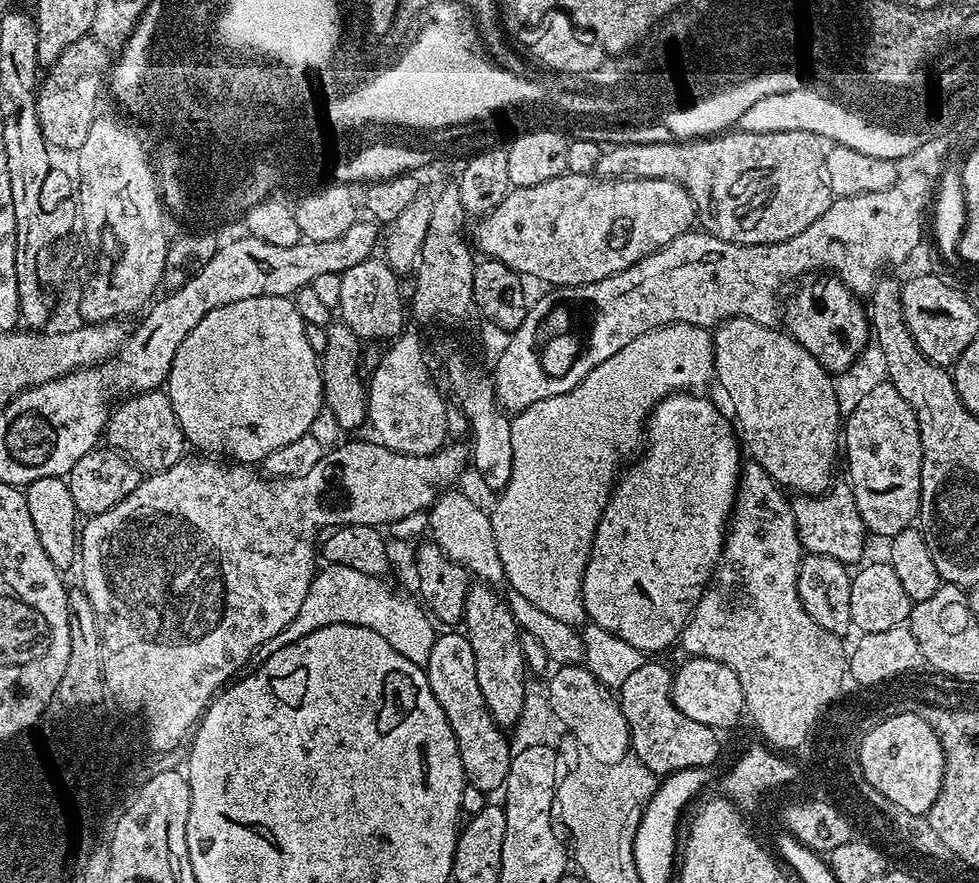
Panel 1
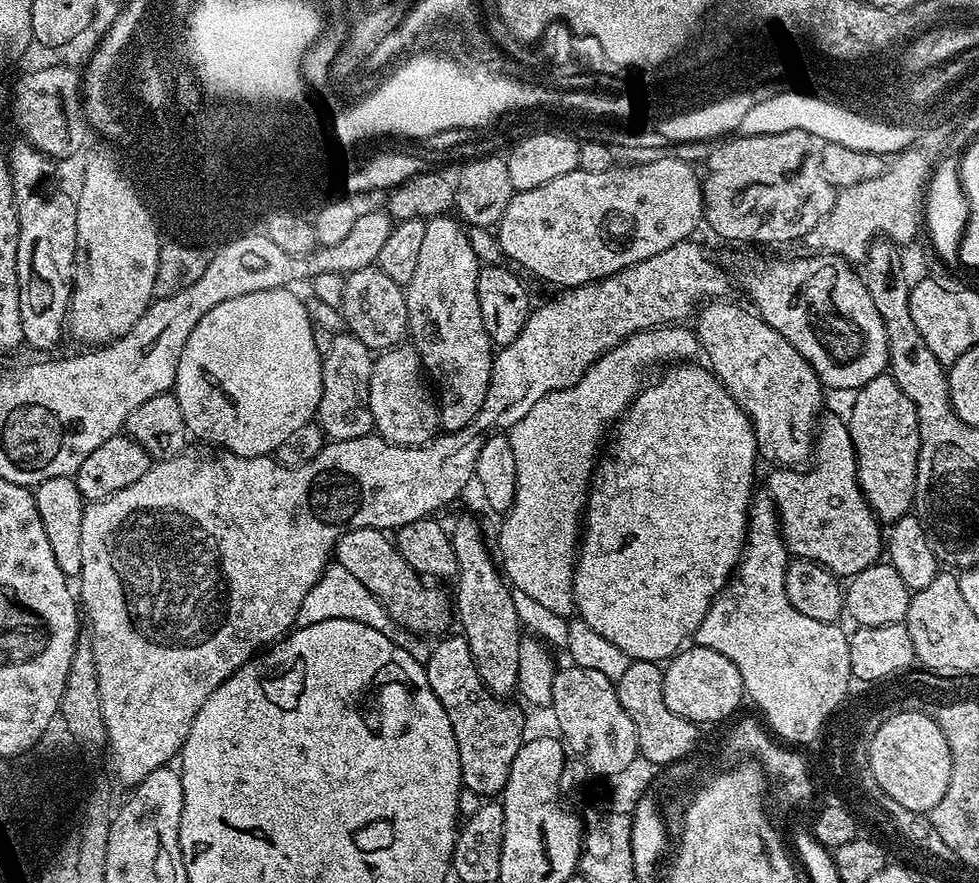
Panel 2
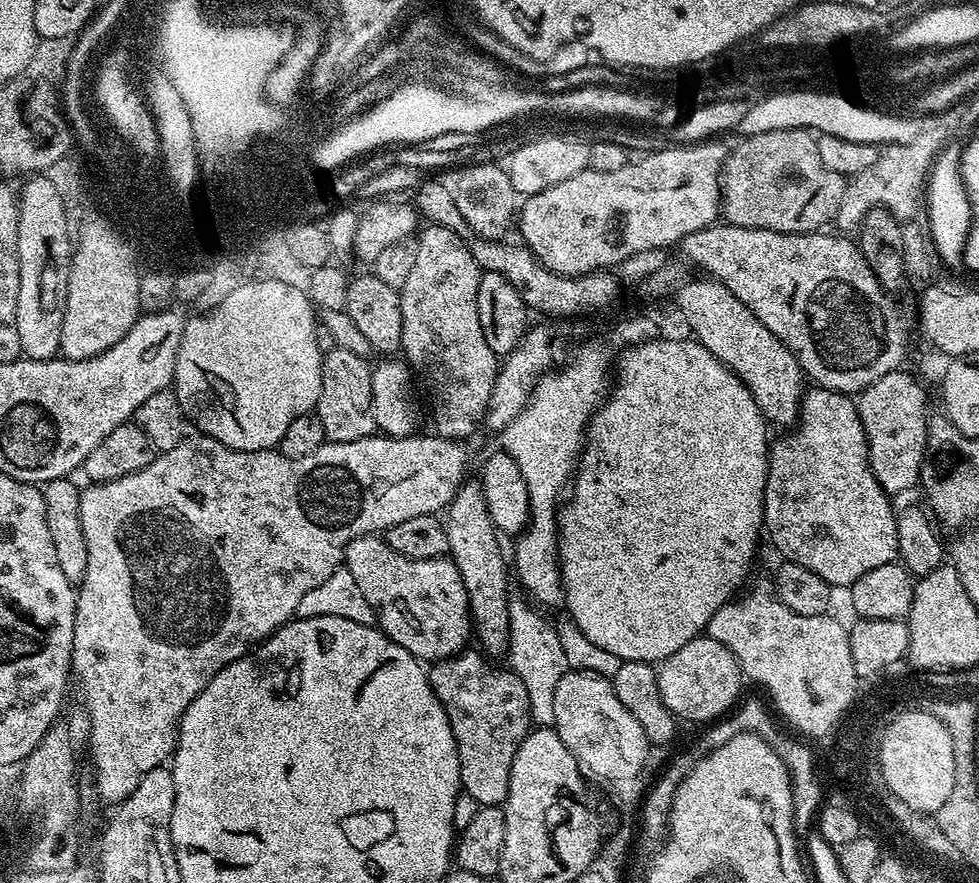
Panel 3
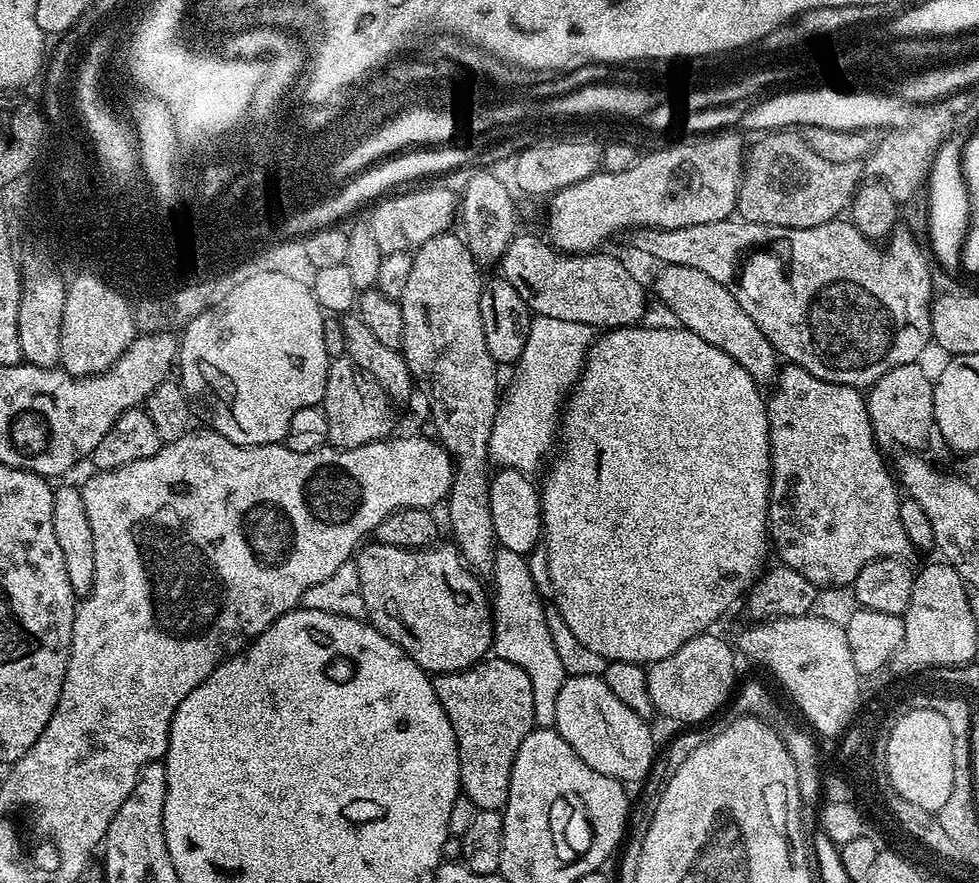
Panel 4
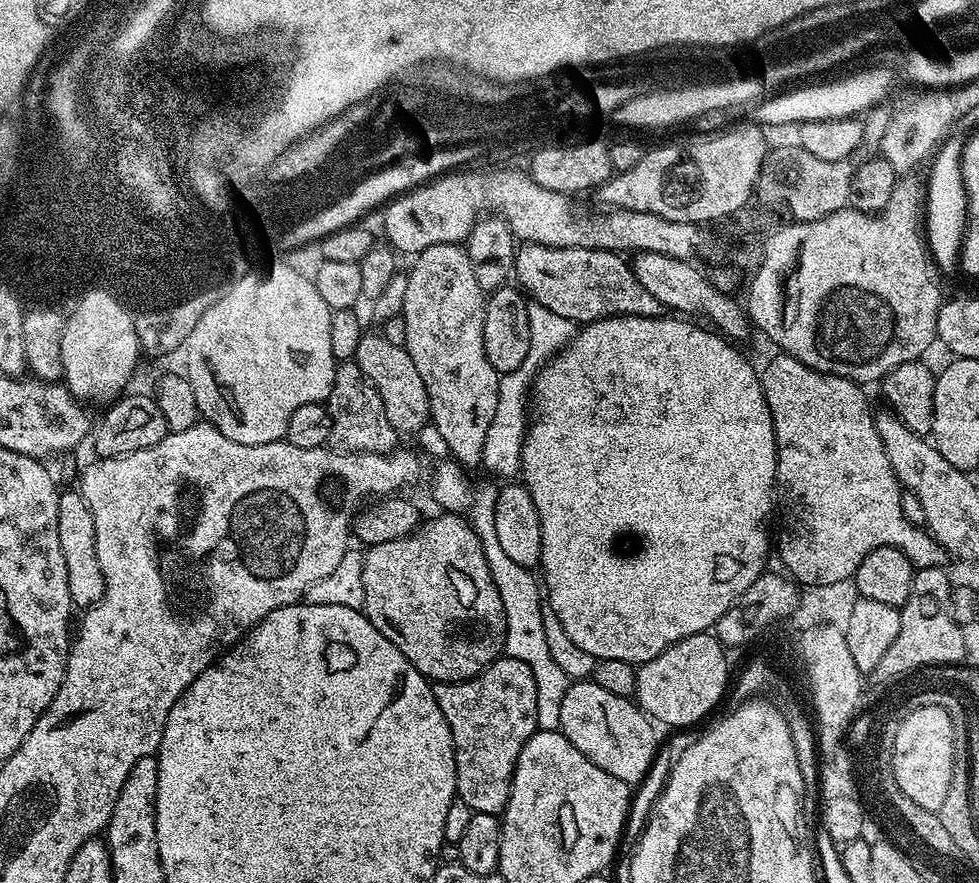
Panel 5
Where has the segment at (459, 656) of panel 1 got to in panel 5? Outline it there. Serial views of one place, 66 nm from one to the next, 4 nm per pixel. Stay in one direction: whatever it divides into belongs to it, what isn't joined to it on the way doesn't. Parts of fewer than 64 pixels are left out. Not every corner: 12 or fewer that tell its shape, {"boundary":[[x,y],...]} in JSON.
{"boundary":[[501,655],[432,684],[450,726],[456,795],[500,816],[538,731],[530,666]]}

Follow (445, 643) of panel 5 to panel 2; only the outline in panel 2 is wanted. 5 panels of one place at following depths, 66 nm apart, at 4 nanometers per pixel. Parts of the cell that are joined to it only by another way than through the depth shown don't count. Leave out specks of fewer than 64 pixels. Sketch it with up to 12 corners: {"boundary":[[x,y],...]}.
{"boundary":[[379,528],[350,530],[334,556],[393,625],[424,638],[454,616]]}

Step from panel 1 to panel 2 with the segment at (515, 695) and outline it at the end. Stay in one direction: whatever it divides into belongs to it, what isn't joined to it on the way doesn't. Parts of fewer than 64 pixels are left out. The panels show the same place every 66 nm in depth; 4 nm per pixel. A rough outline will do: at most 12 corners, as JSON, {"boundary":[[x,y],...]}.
{"boundary":[[478,521],[451,525],[454,616],[485,686],[517,691],[512,588]]}

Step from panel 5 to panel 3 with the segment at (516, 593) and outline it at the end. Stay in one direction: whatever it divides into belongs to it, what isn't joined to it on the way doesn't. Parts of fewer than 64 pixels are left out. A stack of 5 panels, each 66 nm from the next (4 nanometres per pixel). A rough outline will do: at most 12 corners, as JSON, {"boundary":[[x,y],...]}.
{"boundary":[[509,599],[509,669],[529,719],[551,727],[554,692],[570,669],[555,625]]}

